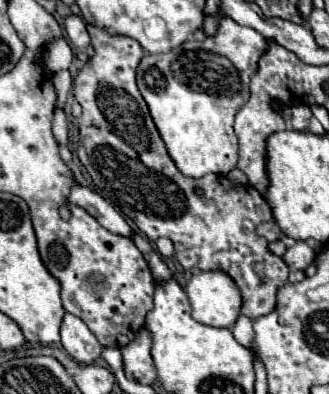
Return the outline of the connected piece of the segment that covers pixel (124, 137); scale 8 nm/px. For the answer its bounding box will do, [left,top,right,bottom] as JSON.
[73,29,289,319]

